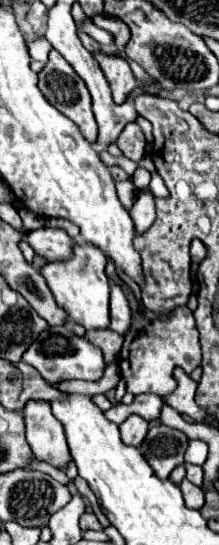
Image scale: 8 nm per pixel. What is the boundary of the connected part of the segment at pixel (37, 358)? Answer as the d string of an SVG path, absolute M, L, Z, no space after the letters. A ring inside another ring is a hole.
M49 327L45 329L37 341L25 351L23 361L39 371L45 381L65 381L65 379L83 379L83 381L99 381L105 371L103 353L99 347L91 345L85 337L77 337L67 327Z

